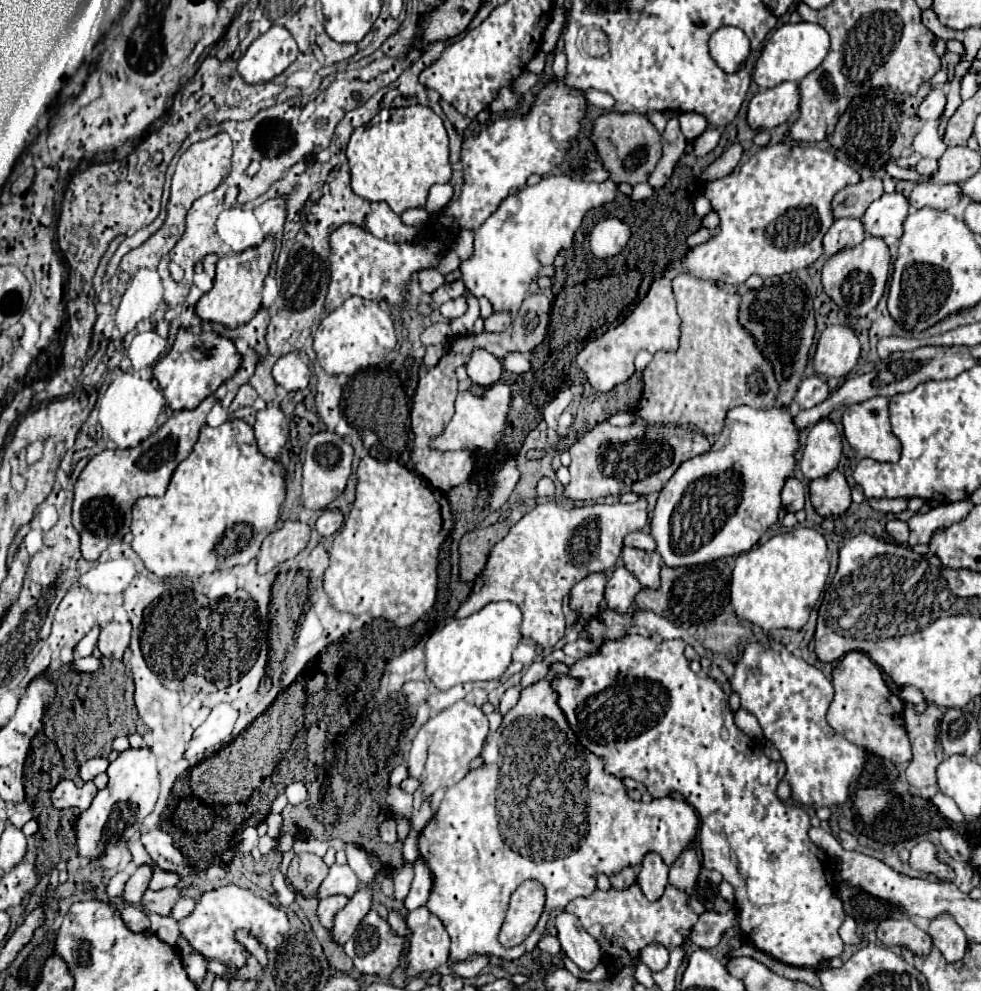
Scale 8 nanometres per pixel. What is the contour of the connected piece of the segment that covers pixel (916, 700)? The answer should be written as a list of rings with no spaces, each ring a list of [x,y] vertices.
[[[908,686],[901,689],[901,698],[911,701],[918,713],[922,713],[925,710],[926,702],[922,693],[913,686]]]

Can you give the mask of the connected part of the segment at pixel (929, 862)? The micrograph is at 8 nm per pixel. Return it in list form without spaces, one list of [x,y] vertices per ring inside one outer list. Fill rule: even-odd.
[[[923,841],[919,845],[915,845],[911,849],[911,855],[909,855],[909,865],[915,869],[915,871],[925,871],[925,873],[933,873],[941,879],[949,879],[953,881],[955,879],[955,871],[953,867],[949,867],[947,863],[941,863],[937,859],[937,847],[929,841]]]

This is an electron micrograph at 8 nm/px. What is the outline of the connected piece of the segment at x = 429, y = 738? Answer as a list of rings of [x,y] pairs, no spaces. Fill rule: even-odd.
[[[457,701],[455,705],[447,707],[445,711],[441,711],[433,719],[429,719],[419,729],[417,737],[413,739],[413,745],[409,751],[409,761],[407,761],[409,777],[413,777],[421,783],[423,799],[425,799],[419,813],[413,819],[413,825],[417,831],[421,831],[429,823],[429,819],[433,817],[433,811],[429,807],[429,797],[439,787],[447,789],[447,787],[459,783],[469,773],[469,763],[477,755],[481,755],[483,741],[485,741],[487,733],[489,733],[489,721],[487,721],[485,713],[479,707],[469,705],[465,701]]]

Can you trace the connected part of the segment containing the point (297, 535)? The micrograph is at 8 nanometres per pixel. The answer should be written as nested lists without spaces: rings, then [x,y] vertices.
[[[285,521],[285,525],[263,539],[257,555],[257,573],[267,573],[279,563],[295,557],[309,543],[309,525],[301,521]]]

